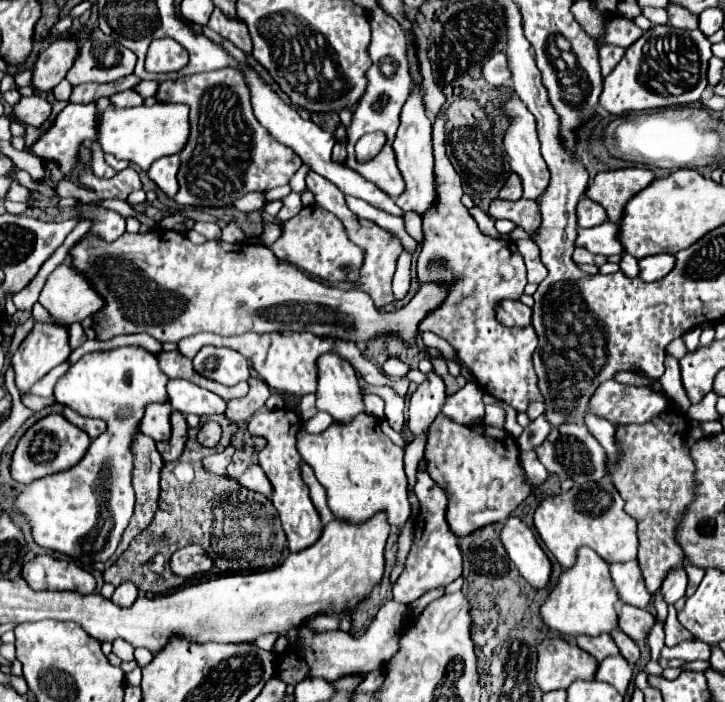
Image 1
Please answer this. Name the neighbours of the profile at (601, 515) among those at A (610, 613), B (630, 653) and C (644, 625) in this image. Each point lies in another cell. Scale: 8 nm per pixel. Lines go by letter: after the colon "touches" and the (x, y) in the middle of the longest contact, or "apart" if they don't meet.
A: touches (590, 549)
B: apart
C: apart

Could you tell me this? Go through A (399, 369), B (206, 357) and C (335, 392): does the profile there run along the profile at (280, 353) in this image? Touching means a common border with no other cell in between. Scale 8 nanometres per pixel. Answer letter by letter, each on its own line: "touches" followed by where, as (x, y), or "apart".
A: touches (389, 376)
B: touches (224, 346)
C: touches (338, 355)

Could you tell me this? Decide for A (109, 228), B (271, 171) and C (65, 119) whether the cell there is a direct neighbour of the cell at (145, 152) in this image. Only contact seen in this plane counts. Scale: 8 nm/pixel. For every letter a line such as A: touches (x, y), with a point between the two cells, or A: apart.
A: apart
B: touches (187, 119)
C: touches (95, 121)

